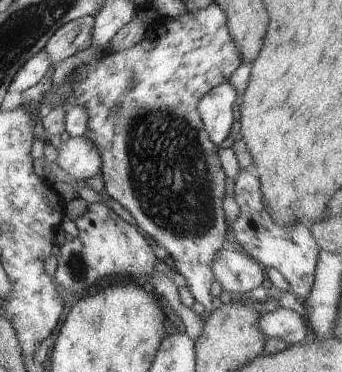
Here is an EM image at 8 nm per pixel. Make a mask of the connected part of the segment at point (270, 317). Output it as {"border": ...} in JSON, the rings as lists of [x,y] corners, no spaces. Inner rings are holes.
{"border":[[[280,307],[260,314],[257,329],[263,337],[280,339],[288,346],[304,343],[309,338],[310,330],[303,324],[302,317],[293,310]]]}

